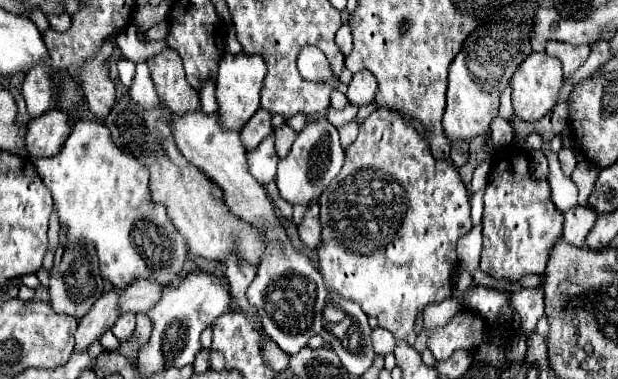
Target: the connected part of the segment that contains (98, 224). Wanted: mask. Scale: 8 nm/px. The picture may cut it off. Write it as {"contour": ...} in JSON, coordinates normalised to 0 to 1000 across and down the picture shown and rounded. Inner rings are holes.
{"contour":[[[131,314],[118,330],[115,351],[105,372],[97,404],[83,417],[52,420],[70,483],[79,493],[86,515],[86,536],[92,546],[92,567],[99,594],[108,599],[108,652],[115,652],[121,636],[147,636],[154,641],[157,673],[160,673],[160,704],[167,736],[176,736],[186,757],[212,752],[222,731],[231,736],[251,736],[257,747],[283,747],[286,720],[293,715],[303,657],[296,625],[290,625],[280,604],[280,594],[267,573],[267,546],[244,536],[241,520],[241,451],[225,425],[218,425],[212,409],[196,404],[193,388],[183,383],[176,346],[170,330]],[[273,657],[270,694],[264,689],[264,668]]]}

